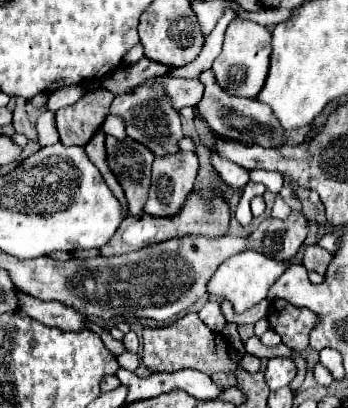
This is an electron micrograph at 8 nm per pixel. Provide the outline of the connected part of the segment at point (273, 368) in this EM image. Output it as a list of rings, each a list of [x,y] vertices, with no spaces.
[[[269,359],[267,369],[265,369],[265,383],[269,385],[271,391],[277,391],[281,387],[287,387],[291,379],[297,375],[295,361],[289,359]]]

